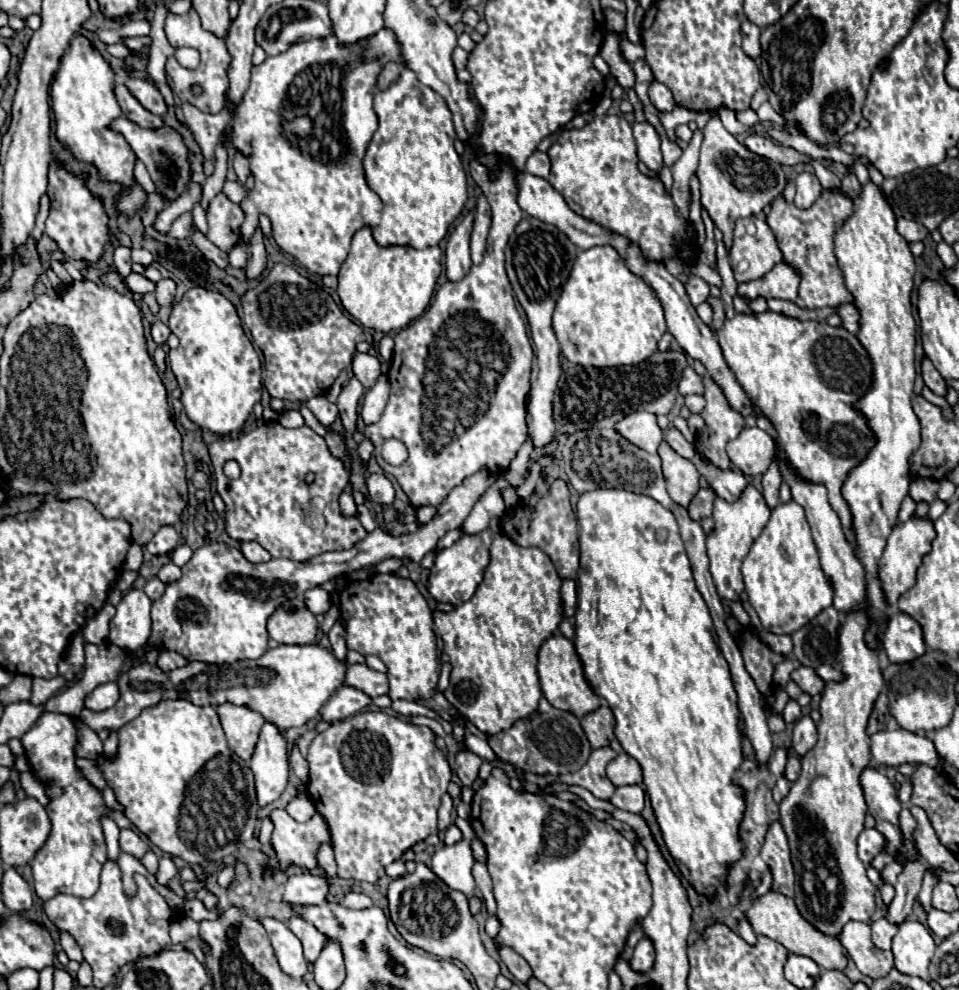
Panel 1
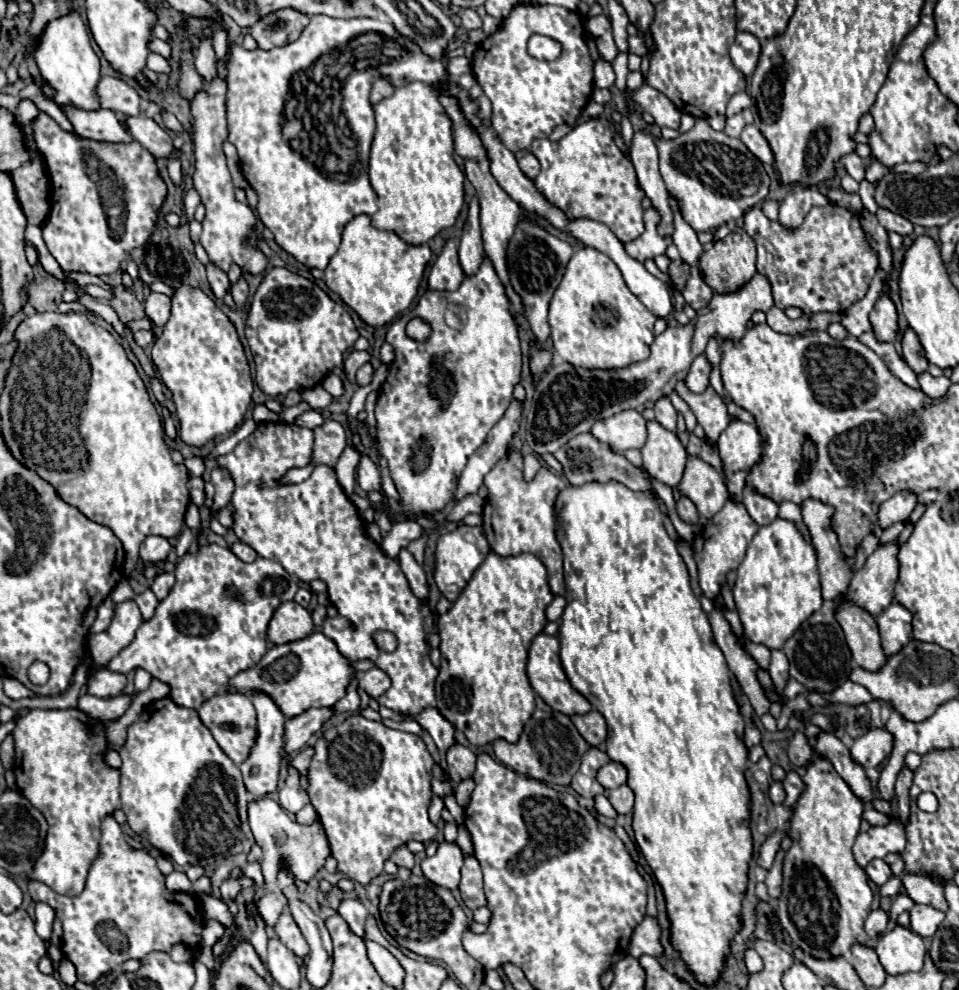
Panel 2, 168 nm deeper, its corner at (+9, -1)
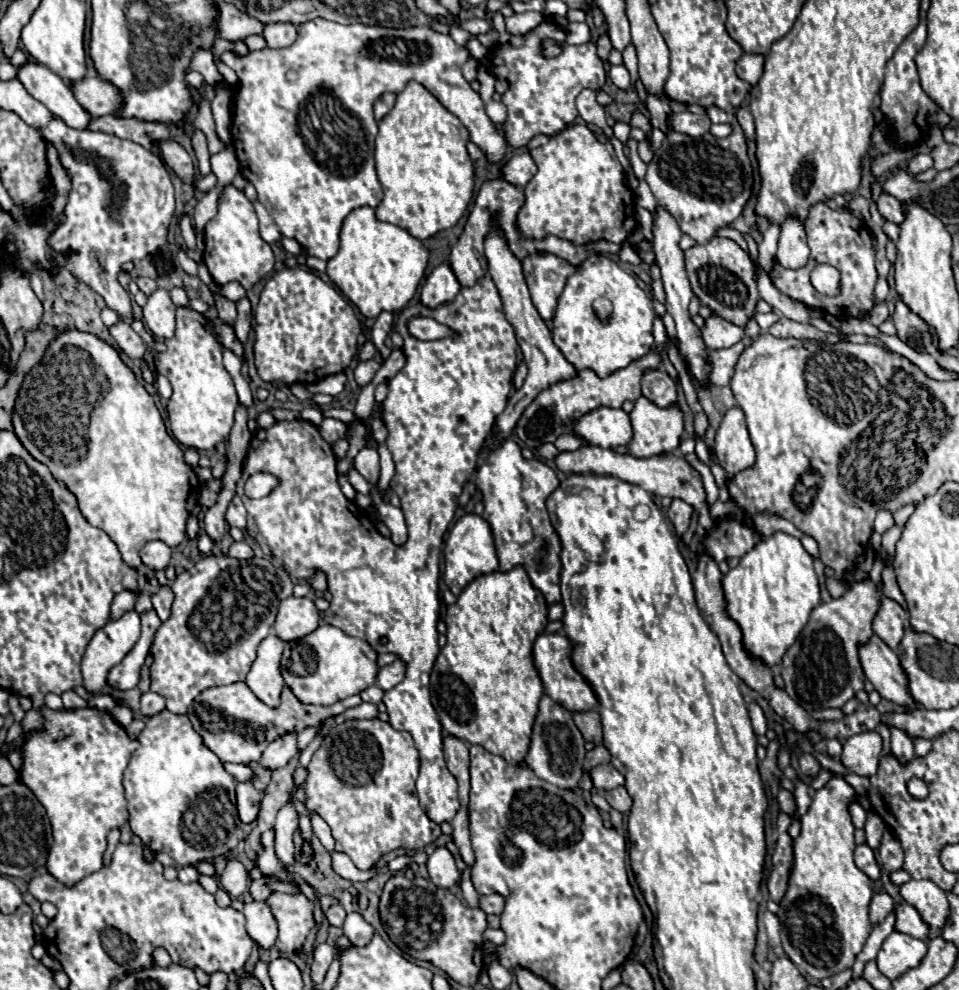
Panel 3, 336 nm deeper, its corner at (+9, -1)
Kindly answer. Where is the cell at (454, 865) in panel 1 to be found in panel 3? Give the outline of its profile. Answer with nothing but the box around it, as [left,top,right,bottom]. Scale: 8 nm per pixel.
[426,848,460,888]

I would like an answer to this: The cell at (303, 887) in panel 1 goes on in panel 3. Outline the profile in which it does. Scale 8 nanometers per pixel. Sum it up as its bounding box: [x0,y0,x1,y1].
[244,902,278,948]

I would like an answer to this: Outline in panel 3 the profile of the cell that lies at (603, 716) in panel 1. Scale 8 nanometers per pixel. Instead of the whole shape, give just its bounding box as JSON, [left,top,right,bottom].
[574,710,602,744]

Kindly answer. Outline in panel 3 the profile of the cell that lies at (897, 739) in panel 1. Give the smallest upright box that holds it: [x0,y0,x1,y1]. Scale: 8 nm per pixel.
[842,732,882,776]

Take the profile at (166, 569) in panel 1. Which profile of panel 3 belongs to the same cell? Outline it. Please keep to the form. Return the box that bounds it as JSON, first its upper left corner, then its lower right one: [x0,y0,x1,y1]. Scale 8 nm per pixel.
[152,586,174,622]

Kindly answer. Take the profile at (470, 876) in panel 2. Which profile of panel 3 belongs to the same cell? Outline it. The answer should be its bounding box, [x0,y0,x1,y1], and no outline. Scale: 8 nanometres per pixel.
[480,894,504,914]

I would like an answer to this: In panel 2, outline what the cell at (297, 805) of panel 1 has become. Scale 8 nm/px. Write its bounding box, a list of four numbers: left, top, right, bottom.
[296,804,316,824]

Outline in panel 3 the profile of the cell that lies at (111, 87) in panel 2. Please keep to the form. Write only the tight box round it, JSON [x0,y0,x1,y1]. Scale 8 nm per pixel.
[70,76,122,118]

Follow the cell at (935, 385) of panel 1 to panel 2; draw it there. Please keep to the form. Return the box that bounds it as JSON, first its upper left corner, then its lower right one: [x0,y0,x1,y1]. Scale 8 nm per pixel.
[902,330,928,374]

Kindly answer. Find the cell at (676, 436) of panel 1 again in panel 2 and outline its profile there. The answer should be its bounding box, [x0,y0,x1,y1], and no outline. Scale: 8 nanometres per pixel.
[654,398,676,432]

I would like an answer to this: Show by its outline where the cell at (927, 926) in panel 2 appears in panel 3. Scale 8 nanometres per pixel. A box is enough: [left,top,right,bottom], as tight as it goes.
[894,902,928,940]

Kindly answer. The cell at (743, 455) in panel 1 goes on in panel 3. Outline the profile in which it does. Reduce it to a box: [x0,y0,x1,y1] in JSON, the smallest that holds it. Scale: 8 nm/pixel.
[714,408,756,476]

